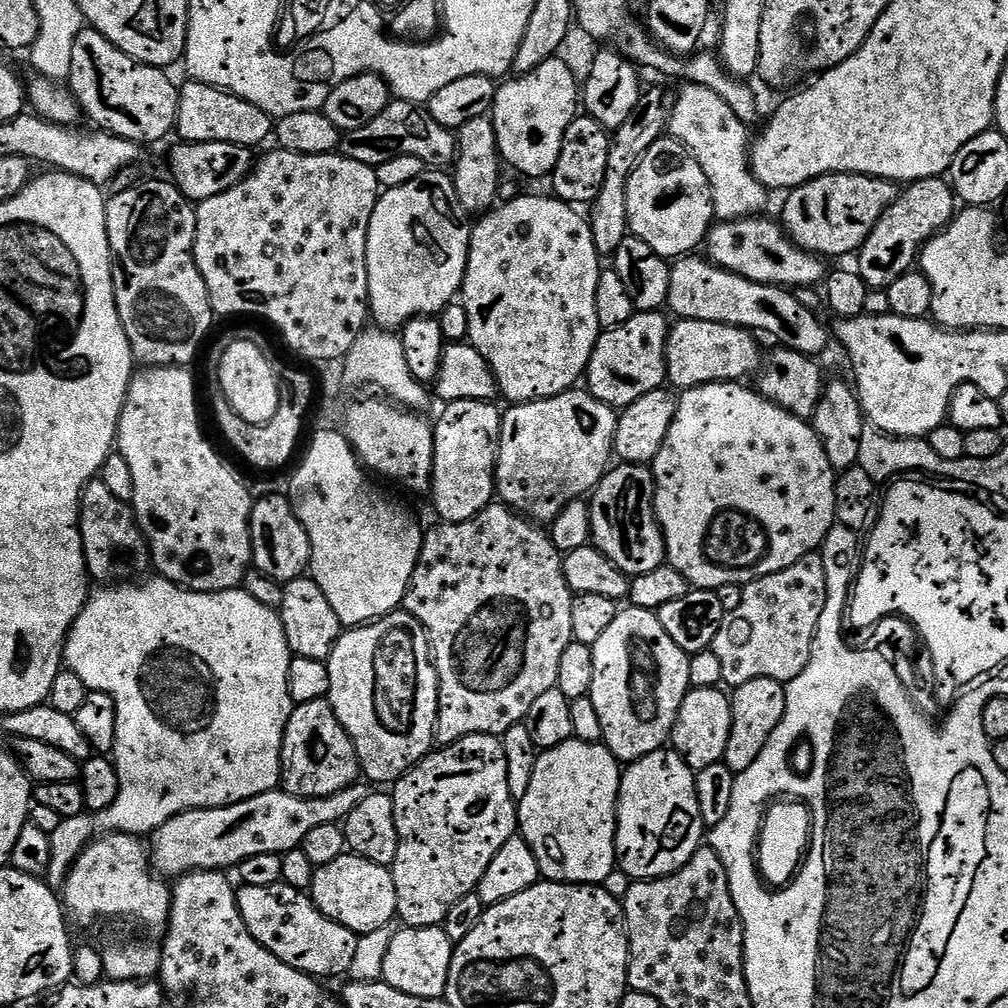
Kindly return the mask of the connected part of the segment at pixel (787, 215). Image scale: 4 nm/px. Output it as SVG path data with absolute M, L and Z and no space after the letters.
M833 172L831 176L819 176L802 186L791 189L784 200L784 220L782 227L789 238L805 252L813 256L848 256L859 253L860 247L870 238L878 218L896 200L898 188L893 181L879 180L876 176L859 176L853 172Z

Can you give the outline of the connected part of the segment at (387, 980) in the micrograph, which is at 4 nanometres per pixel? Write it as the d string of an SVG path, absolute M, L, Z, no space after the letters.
M442 926L401 927L397 929L389 949L386 950L381 979L383 983L394 986L411 997L443 999L454 952L455 943Z

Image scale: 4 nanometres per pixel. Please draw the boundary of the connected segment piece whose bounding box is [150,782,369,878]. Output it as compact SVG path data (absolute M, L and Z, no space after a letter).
M357 782L351 788L338 790L338 794L330 794L324 798L306 798L292 796L289 792L277 790L258 794L246 802L238 802L221 808L192 808L189 812L179 812L163 826L157 828L150 836L150 859L152 867L161 877L179 878L185 872L218 872L235 869L246 858L254 858L258 854L283 854L300 847L301 842L318 826L340 824L362 798L369 794L367 787Z

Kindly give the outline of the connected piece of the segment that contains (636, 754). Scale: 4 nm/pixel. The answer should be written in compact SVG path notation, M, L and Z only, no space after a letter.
M625 607L616 615L614 622L603 633L602 638L592 645L594 654L594 682L591 698L594 710L598 710L598 718L602 721L602 741L621 762L631 762L650 754L654 750L665 747L669 743L672 728L678 718L678 710L692 688L690 682L689 653L681 650L662 630L662 622L655 612L641 608Z

